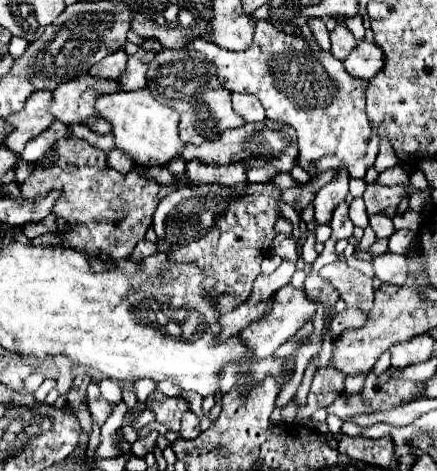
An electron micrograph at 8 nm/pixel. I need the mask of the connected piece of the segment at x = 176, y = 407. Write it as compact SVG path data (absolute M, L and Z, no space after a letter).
M155 390L147 398L147 408L155 412L157 422L161 422L169 432L179 432L181 416L189 410L189 404L185 398L169 398Z

